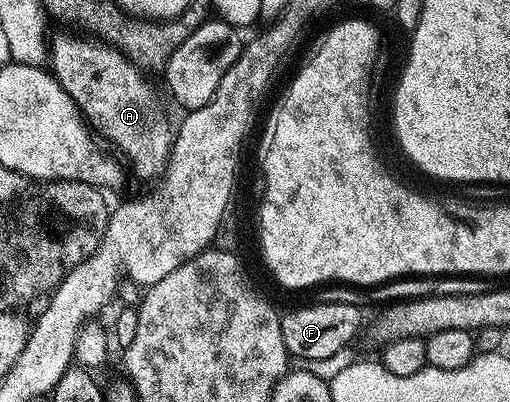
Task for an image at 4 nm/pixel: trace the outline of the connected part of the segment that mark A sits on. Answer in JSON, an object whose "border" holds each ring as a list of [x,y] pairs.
{"border":[[[63,31],[50,36],[51,64],[55,81],[61,85],[88,128],[100,140],[108,139],[143,179],[155,179],[167,170],[171,147],[175,144],[176,128],[173,119],[163,108],[159,91],[146,79],[144,68],[122,55],[102,39],[83,33],[70,35]]]}

